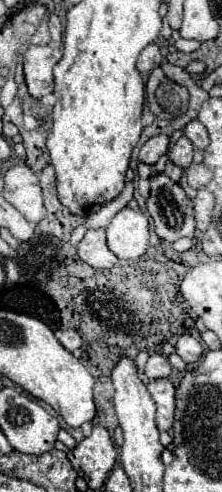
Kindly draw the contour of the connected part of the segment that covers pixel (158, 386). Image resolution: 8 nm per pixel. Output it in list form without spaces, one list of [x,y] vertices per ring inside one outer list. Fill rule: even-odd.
[[[161,378],[161,380],[151,380],[147,384],[147,390],[157,404],[157,428],[161,432],[171,430],[173,410],[175,410],[175,386],[169,380]]]

